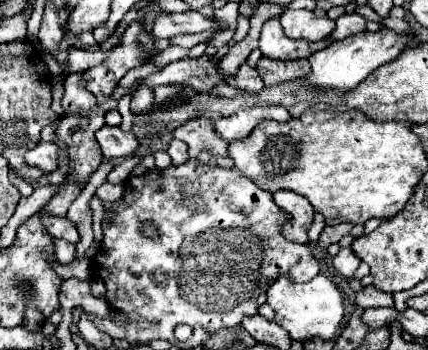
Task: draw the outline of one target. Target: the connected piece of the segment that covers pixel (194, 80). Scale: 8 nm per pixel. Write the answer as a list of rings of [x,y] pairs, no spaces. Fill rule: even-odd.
[[[201,54],[197,58],[185,56],[181,60],[171,62],[163,70],[147,76],[141,86],[161,86],[161,84],[181,84],[193,88],[197,92],[207,92],[211,86],[221,82],[221,74],[217,70],[217,60],[213,54]]]

